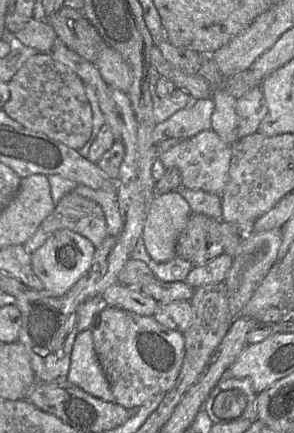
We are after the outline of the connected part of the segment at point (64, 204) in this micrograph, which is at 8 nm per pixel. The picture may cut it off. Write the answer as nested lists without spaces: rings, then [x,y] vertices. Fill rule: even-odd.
[[[76,192],[65,195],[54,211],[24,244],[24,250],[33,255],[57,231],[70,230],[88,239],[98,248],[109,237],[101,206]]]

